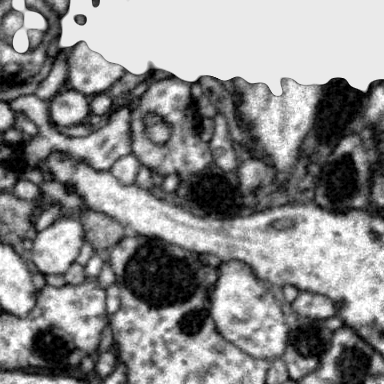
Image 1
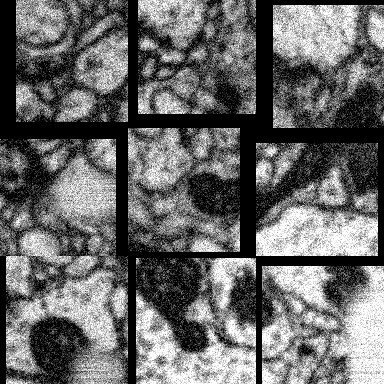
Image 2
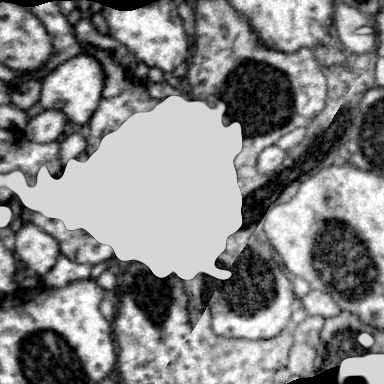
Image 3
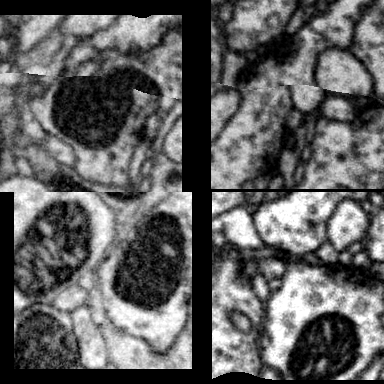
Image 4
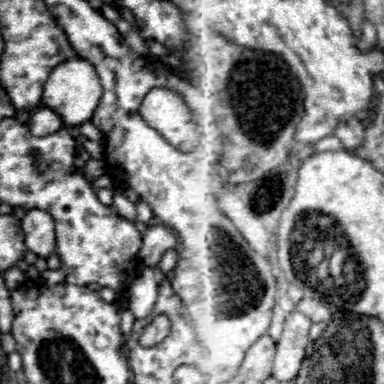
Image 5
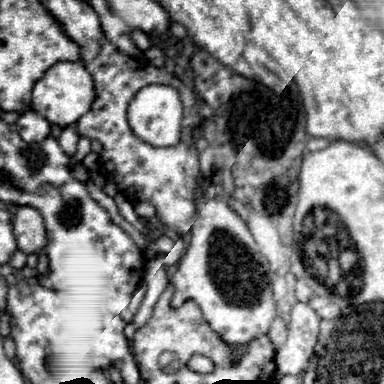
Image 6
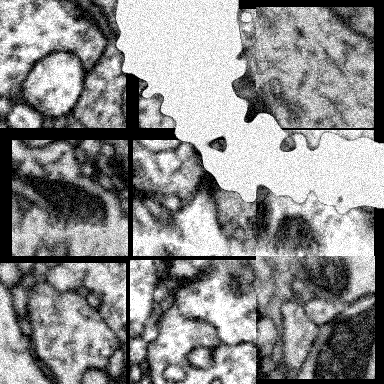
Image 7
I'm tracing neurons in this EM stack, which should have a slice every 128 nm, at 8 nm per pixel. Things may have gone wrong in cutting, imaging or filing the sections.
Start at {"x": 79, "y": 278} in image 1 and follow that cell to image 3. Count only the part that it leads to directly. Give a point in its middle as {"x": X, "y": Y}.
{"x": 67, "y": 271}

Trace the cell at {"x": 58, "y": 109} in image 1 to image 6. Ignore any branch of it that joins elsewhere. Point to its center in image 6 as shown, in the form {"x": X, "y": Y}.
{"x": 33, "y": 128}

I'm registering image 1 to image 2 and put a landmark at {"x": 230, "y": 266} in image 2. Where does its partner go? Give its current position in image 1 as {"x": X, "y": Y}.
{"x": 222, "y": 265}

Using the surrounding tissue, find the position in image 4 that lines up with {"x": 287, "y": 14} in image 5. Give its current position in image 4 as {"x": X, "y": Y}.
{"x": 99, "y": 38}

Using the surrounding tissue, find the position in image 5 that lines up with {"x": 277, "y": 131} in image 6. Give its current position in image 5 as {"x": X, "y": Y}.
{"x": 269, "y": 133}

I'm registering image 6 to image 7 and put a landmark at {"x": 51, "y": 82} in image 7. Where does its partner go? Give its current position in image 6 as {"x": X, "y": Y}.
{"x": 55, "y": 92}

